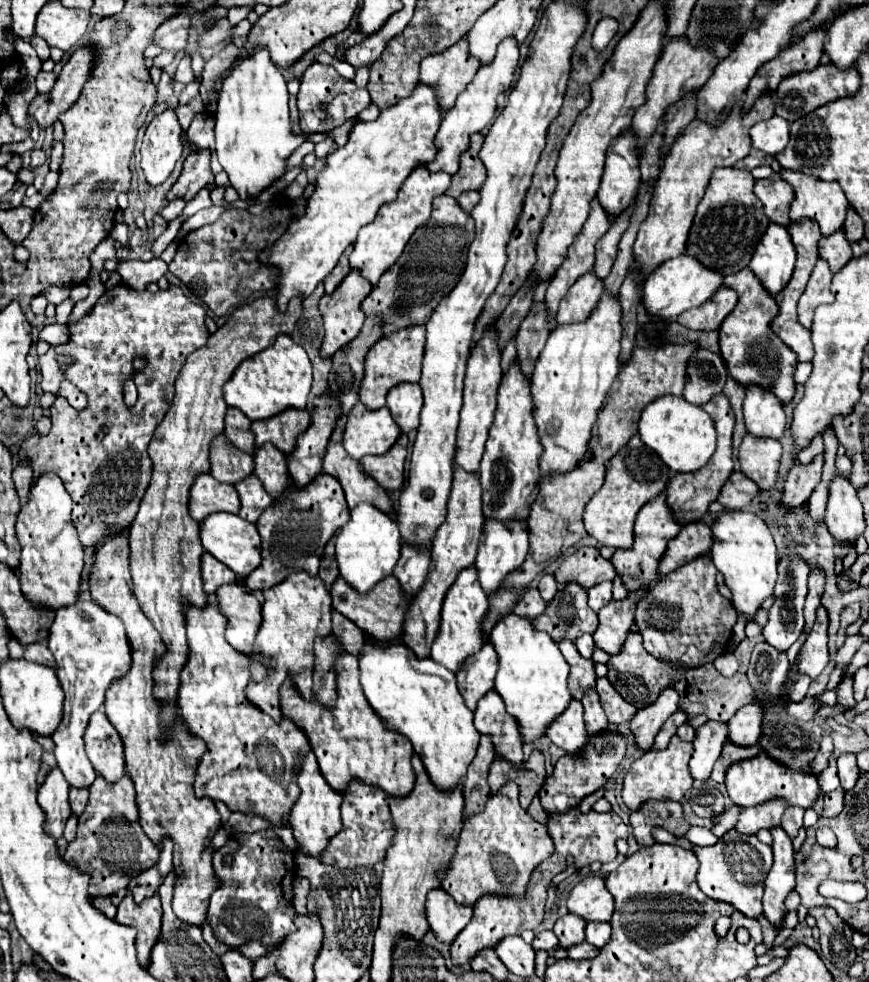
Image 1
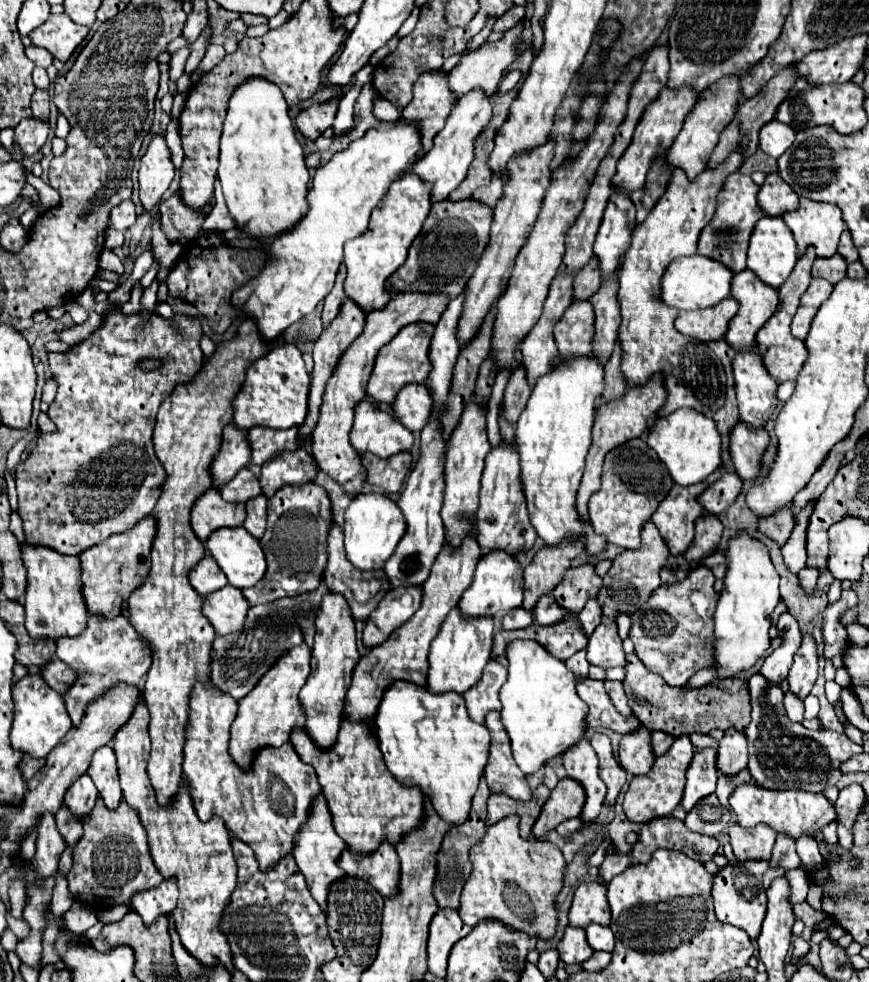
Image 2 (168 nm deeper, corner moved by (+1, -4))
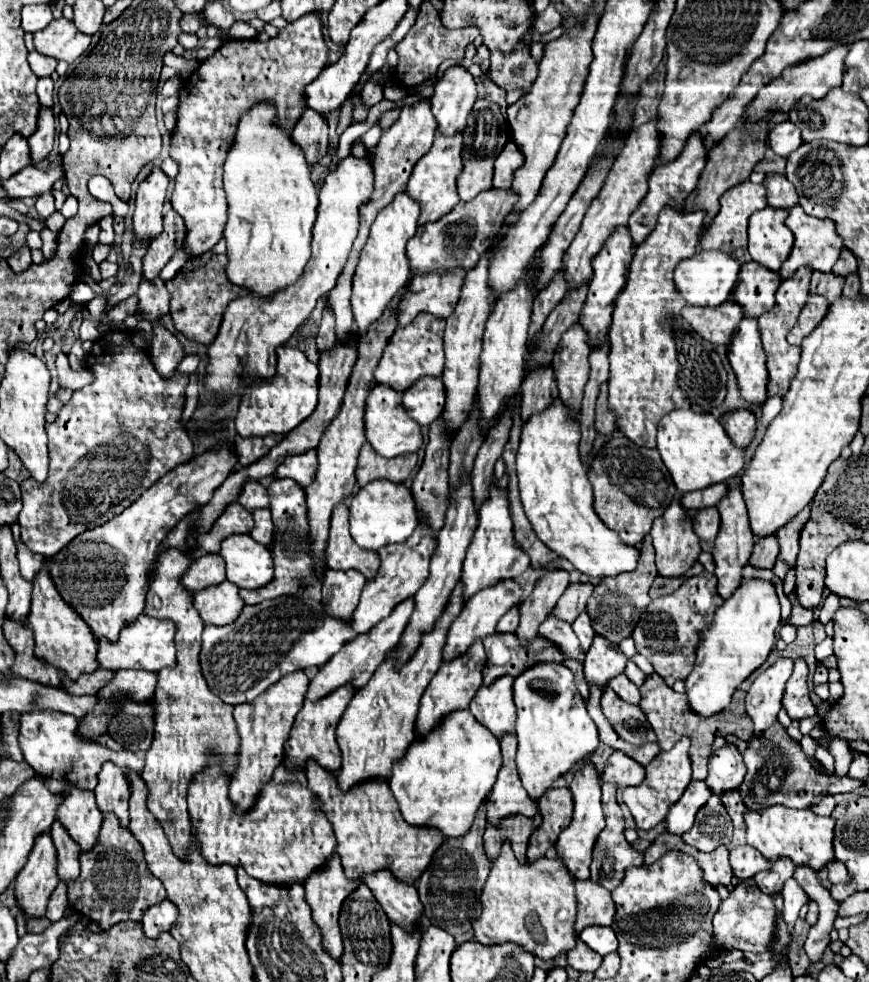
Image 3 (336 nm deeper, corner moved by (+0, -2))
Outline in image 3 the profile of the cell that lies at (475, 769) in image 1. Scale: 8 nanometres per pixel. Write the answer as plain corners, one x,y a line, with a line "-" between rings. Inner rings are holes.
486,803
476,813
474,825
470,831
462,837
448,837
444,843
436,849
430,865
422,873
418,881
418,893
420,901
424,905
426,915
430,917
432,925
438,925
452,933
458,939
458,945
464,941
470,941
474,937
472,921
480,913
478,897
482,893
482,885
490,873
490,859
486,857
482,833
486,827

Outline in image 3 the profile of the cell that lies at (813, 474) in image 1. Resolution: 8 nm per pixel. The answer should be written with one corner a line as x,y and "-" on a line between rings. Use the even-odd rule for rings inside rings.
776,533
756,537
754,541
754,553
750,557
750,563
754,567
772,567
778,555
778,537

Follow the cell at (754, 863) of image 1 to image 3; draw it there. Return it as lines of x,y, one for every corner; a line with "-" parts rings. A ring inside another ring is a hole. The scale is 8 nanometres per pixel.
754,879
742,881
730,895
720,903
720,909
714,915
714,935
718,937
718,945
726,949
740,949
740,951
754,951
762,953
768,949
768,943
774,935
774,917
776,907
768,893
756,887

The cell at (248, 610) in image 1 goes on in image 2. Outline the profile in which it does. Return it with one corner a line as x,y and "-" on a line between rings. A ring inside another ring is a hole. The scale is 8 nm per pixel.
225,585
223,589
203,597
203,615
211,619
211,625
217,635
241,631
247,609
249,609
247,599
243,597
241,589
233,585

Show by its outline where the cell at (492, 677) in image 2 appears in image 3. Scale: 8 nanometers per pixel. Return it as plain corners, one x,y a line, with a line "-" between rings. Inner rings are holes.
498,677
492,685
480,685
470,701
470,713
488,727
496,737
514,733
514,701
512,701
514,677

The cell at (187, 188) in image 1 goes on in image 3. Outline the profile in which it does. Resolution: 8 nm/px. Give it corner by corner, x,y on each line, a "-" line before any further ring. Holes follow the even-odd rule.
170,209
164,215
164,231
148,243
146,255
142,259
146,279
154,279
160,275
164,265
170,261
172,253
184,243
184,237
186,237
184,221
174,209

